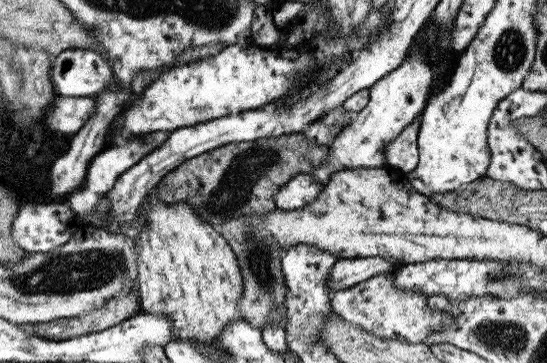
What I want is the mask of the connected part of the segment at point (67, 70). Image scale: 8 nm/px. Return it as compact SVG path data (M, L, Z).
M67 49L53 57L51 78L58 96L89 97L119 85L96 50Z

